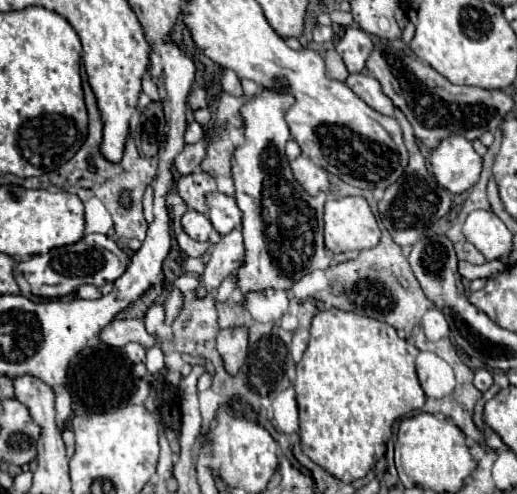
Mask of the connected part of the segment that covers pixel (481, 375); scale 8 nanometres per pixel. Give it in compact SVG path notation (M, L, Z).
M479 369L479 371L475 371L473 385L475 385L481 393L485 393L485 391L491 387L491 383L493 383L493 377L491 377L491 373L489 373L487 369Z

